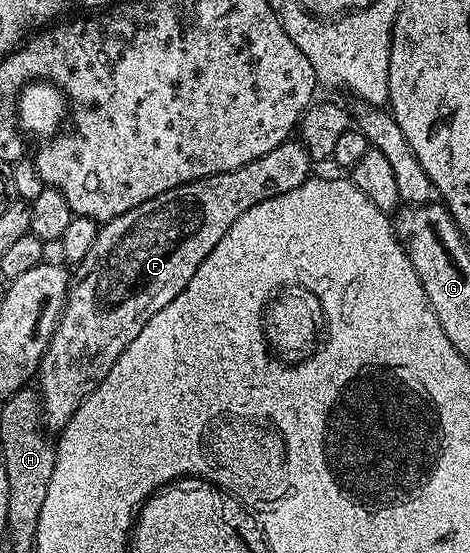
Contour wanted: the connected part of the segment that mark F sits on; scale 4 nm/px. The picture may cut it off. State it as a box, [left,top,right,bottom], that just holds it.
[38,140,313,428]

